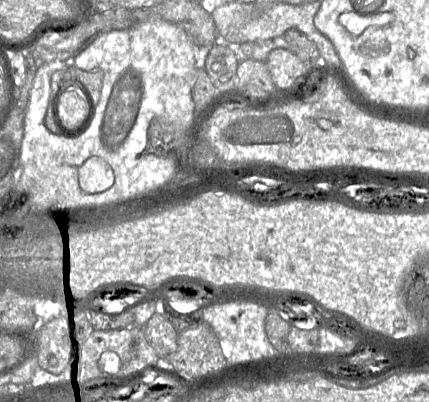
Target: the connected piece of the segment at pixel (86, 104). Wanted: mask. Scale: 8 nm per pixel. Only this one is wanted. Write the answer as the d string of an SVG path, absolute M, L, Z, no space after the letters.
M70 86L63 93L59 90L56 112L66 128L75 128L91 118L90 102L78 86Z

